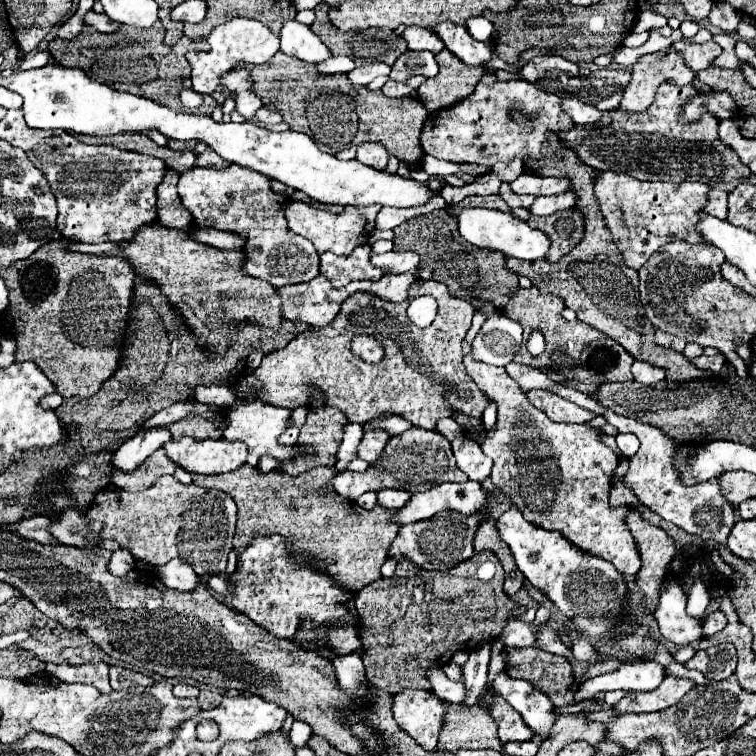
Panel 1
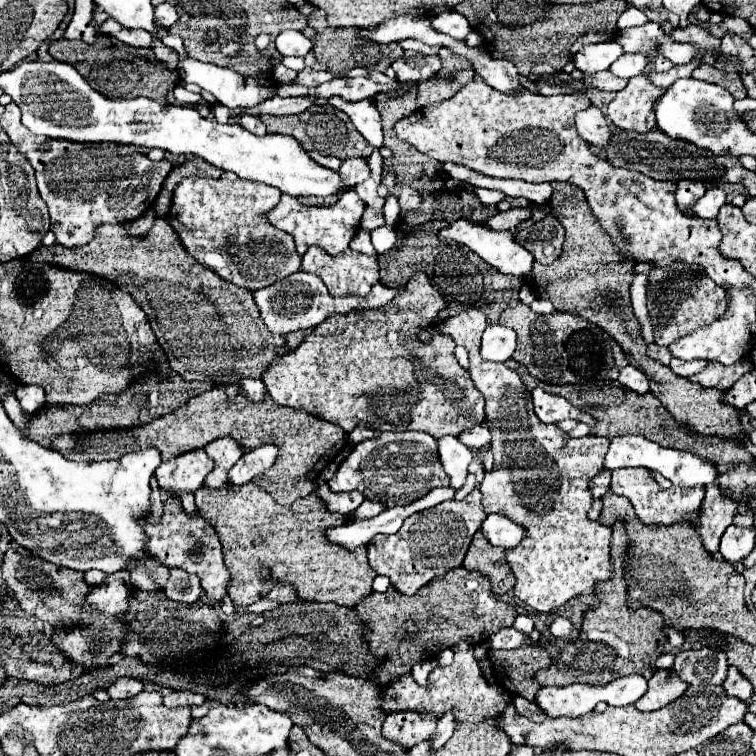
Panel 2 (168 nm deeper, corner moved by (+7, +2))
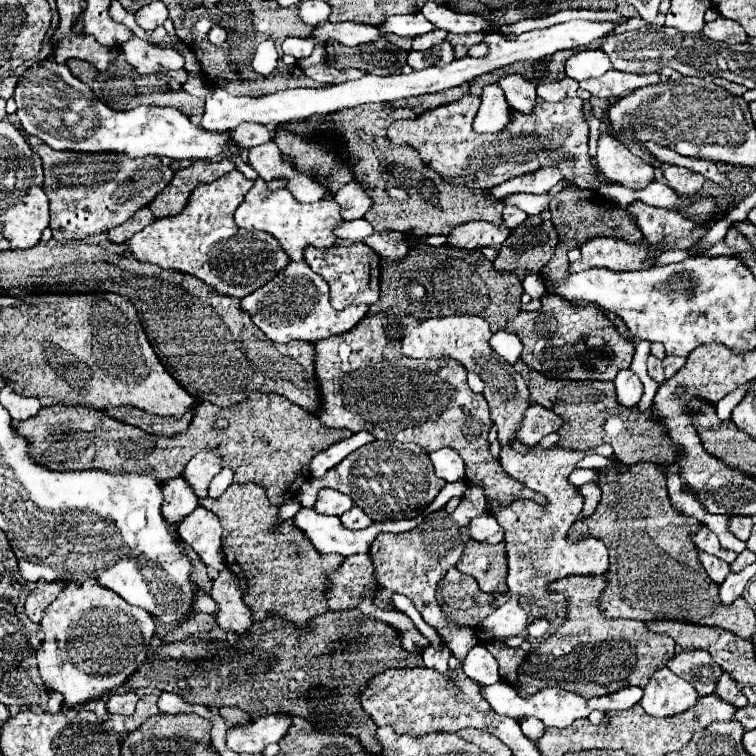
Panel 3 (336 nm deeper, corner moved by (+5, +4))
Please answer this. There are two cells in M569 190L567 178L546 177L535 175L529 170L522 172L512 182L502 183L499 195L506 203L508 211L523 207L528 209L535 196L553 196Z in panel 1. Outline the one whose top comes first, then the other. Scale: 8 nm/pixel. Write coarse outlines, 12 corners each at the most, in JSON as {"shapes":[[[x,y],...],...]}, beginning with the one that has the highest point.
{"shapes":[[[535,175],[513,178],[517,195],[553,196],[569,190],[567,178]],[[508,182],[502,183],[499,195],[508,211],[528,209],[535,195],[517,195]]]}

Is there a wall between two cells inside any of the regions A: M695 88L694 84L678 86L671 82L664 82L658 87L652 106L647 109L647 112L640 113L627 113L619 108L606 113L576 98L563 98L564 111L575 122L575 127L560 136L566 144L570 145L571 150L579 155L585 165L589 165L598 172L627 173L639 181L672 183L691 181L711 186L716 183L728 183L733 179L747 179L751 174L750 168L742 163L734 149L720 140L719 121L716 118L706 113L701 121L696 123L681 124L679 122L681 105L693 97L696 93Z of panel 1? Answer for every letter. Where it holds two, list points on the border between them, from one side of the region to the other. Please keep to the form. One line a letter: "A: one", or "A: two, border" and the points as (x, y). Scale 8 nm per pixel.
A: two, border (603, 112), (594, 124), (575, 125)

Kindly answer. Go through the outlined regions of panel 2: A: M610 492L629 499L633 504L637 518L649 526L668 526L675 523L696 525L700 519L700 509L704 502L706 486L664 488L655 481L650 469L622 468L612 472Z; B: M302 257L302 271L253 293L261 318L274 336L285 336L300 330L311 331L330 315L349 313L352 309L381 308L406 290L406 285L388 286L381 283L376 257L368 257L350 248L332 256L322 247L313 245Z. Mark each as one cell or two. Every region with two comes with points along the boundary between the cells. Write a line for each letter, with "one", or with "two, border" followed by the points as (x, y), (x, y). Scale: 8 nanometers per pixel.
A: one
B: two, border (302, 270), (316, 274), (326, 288), (337, 296), (351, 293), (365, 295), (379, 282)

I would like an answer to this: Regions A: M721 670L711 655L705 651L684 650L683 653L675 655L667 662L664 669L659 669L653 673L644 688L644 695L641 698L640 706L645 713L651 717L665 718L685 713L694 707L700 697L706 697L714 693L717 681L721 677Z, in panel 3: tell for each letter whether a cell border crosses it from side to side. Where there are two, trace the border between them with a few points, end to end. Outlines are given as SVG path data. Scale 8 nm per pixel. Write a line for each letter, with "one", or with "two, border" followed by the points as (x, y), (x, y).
A: two, border (665, 666), (684, 678), (700, 696)

